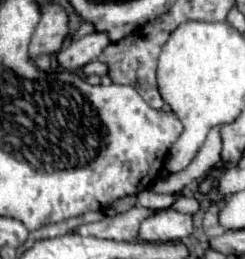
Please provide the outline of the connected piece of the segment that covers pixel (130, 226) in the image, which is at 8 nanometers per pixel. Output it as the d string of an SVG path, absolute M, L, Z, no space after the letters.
M136 206L130 208L124 214L116 214L116 216L106 216L100 222L92 222L92 224L82 224L78 226L74 232L80 236L94 236L94 238L106 238L106 240L136 240L138 236L138 226L144 218L152 216L154 210Z

